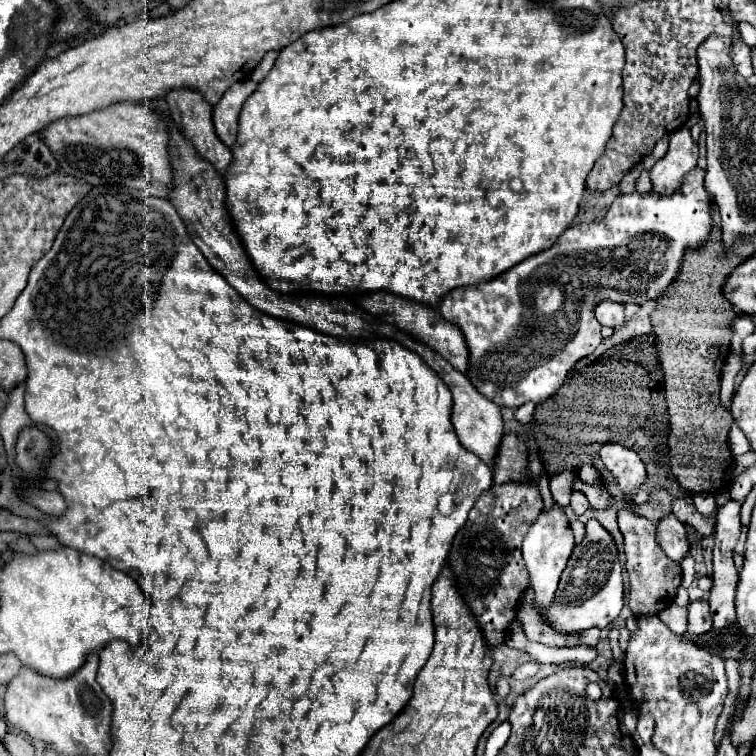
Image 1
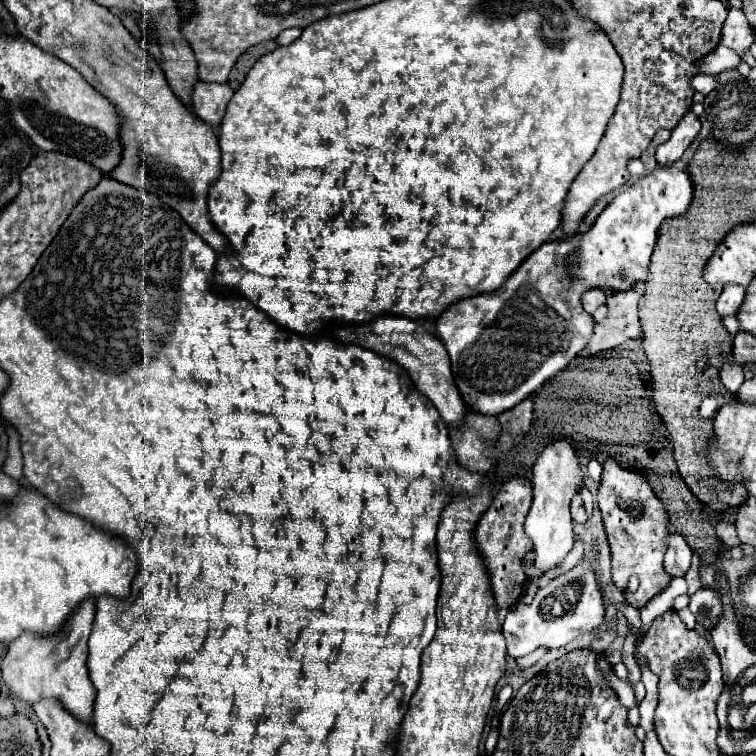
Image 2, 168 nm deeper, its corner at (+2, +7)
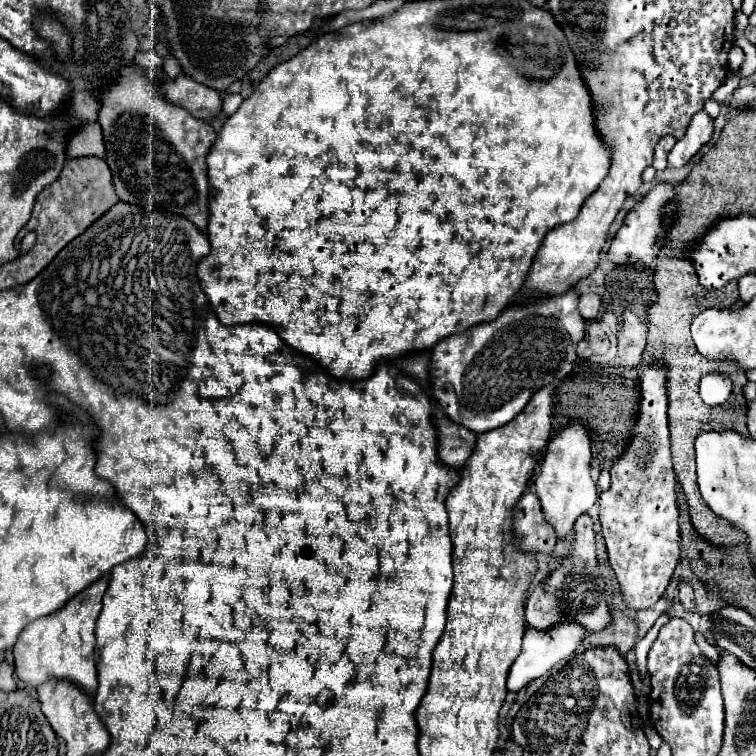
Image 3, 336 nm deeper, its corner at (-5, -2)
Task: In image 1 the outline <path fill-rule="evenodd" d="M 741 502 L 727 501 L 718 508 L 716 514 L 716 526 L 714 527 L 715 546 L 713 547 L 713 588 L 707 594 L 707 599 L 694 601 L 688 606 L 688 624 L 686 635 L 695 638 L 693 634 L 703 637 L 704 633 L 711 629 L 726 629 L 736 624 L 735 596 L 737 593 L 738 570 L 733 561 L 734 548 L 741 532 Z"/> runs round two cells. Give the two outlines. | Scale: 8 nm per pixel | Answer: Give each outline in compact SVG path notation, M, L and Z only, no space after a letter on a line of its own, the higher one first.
M727 501L718 508L714 527L715 546L713 547L713 588L707 594L712 614L712 629L726 629L736 624L735 596L737 593L738 570L733 561L734 548L741 532L741 502Z
M708 599L694 601L688 606L688 624L686 635L688 638L695 638L693 634L703 637L704 633L712 629L712 614Z

